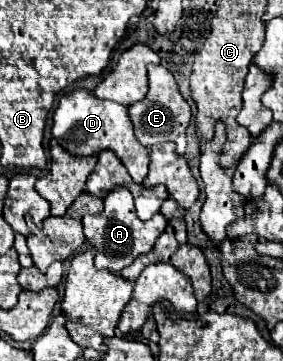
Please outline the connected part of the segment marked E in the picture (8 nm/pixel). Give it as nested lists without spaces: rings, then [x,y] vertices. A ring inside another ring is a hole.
[[[148,66],[148,84],[150,84],[150,90],[148,90],[146,98],[142,102],[128,106],[128,114],[130,114],[132,126],[134,126],[134,134],[146,150],[150,150],[150,146],[154,146],[154,144],[174,142],[176,154],[182,156],[186,150],[186,128],[190,124],[190,118],[192,118],[190,106],[180,96],[176,80],[172,78],[172,74],[164,66]]]

